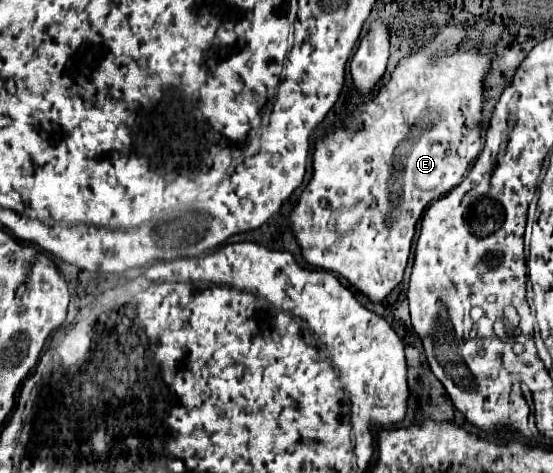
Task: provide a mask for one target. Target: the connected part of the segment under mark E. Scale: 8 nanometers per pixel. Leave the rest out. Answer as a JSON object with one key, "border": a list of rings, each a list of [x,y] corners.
{"border":[[[448,26],[442,30],[442,34],[426,48],[422,48],[420,52],[404,58],[398,68],[394,70],[392,78],[388,84],[384,84],[380,88],[380,92],[366,100],[364,104],[358,106],[358,112],[348,120],[348,124],[340,126],[336,124],[336,128],[326,134],[322,140],[316,142],[316,152],[314,152],[314,174],[310,184],[304,188],[296,208],[292,210],[290,222],[292,222],[292,230],[294,236],[302,248],[302,256],[308,264],[312,266],[320,266],[324,270],[330,272],[340,272],[350,284],[354,284],[360,292],[364,292],[372,302],[380,302],[384,300],[402,280],[406,262],[408,262],[408,254],[410,254],[410,246],[412,246],[412,234],[416,230],[416,222],[420,220],[422,212],[438,198],[442,198],[446,192],[450,192],[454,186],[458,186],[470,166],[470,162],[478,156],[478,152],[482,150],[482,140],[480,140],[480,118],[482,118],[482,80],[486,78],[488,70],[490,70],[490,58],[476,54],[474,50],[468,52],[458,52],[458,54],[448,54],[450,50],[456,50],[460,46],[460,40],[464,36],[472,36],[478,38],[476,32],[464,32],[464,26]]]}

